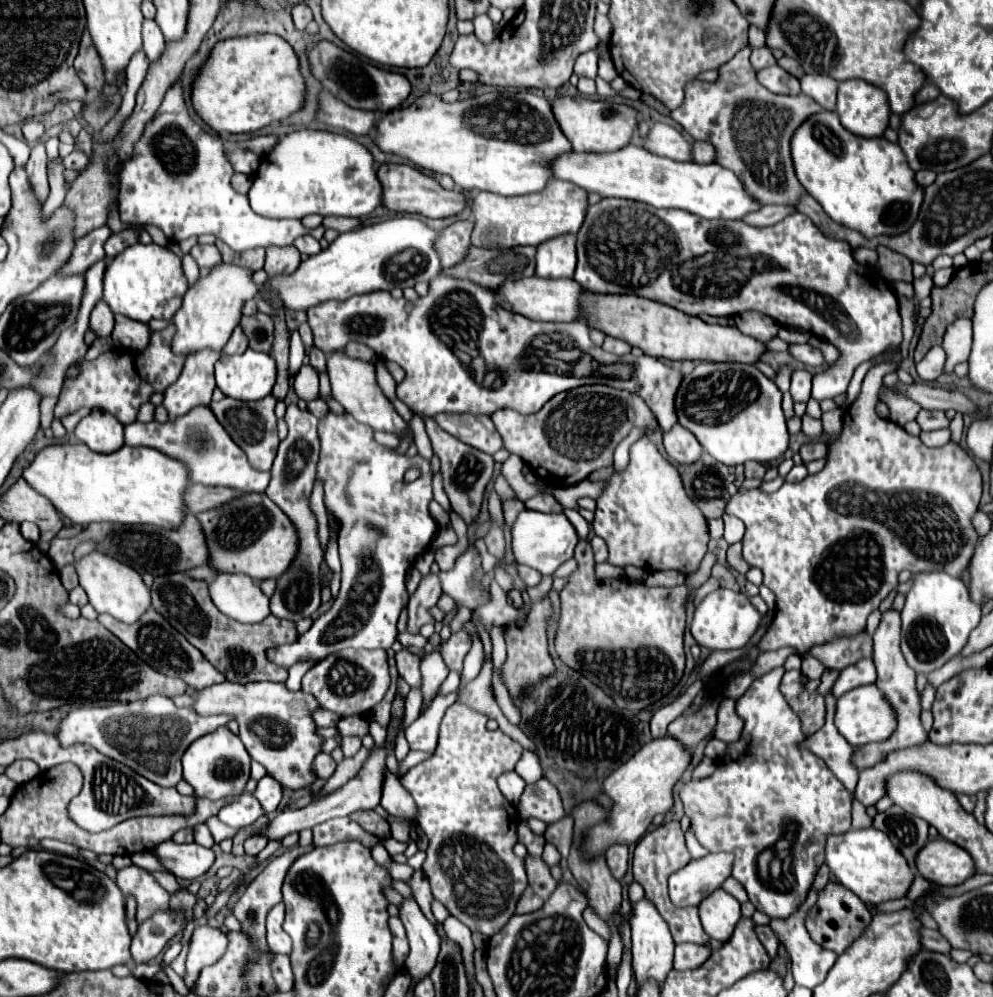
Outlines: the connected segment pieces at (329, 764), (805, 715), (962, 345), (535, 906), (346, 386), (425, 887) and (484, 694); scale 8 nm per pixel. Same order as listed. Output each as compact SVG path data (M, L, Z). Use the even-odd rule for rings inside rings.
M321 752L317 758L315 758L315 774L319 776L319 778L323 778L323 780L327 780L333 772L335 772L335 768L337 768L337 762L331 758L331 754L325 754L325 752Z
M791 670L785 672L779 690L791 710L799 716L803 734L811 736L825 724L825 698L817 692L807 692L803 688L805 684L803 674L799 670Z
M959 318L959 320L955 320L953 324L947 326L947 332L945 332L943 344L941 344L943 350L945 350L945 354L947 354L943 374L951 374L953 368L955 368L959 362L965 362L965 360L969 358L971 338L973 338L971 320Z
M527 856L525 868L529 876L529 886L517 904L517 914L529 914L539 910L545 904L545 900L551 896L551 892L557 888L557 882L553 880L547 864L541 858Z
M335 352L329 358L329 378L331 378L331 388L335 400L361 424L371 426L373 430L385 430L391 434L397 434L403 438L407 430L407 422L397 414L393 404L387 400L387 396L381 392L375 380L375 366L371 362L361 362L347 358L343 352Z
M415 872L413 878L411 878L411 882L409 882L409 886L413 888L413 896L415 896L415 900L419 902L423 914L431 920L433 925L436 925L437 921L433 914L431 914L431 908L429 908L429 906L431 906L431 900L433 900L433 894L431 894L431 888L429 888L429 884L427 884L423 872Z
M489 656L489 658L485 658L479 676L477 676L475 680L471 680L467 686L461 688L461 692L457 694L457 702L459 702L459 704L467 704L471 710L479 708L481 714L485 714L485 716L491 718L491 720L497 720L499 728L501 728L507 736L511 736L511 738L517 740L523 748L527 748L527 750L531 750L531 752L537 754L535 744L533 744L531 740L527 740L527 736L525 736L517 726L511 726L511 724L505 720L503 712L499 710L499 706L497 706L497 702L495 702L495 698L493 698L491 674L493 674L493 660L491 660L491 656Z

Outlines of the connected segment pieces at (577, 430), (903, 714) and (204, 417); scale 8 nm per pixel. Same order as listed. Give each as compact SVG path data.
M605 384L579 386L553 396L537 414L523 416L509 408L497 410L493 420L505 448L521 456L543 482L555 484L555 488L579 484L591 472L609 468L617 444L631 432L631 428L637 426L645 432L657 428L655 414L639 396Z
M887 610L883 612L881 616L881 622L873 634L873 662L875 662L875 668L877 668L877 688L881 692L885 692L887 700L893 704L895 708L895 714L899 718L899 726L897 730L893 732L893 736L885 742L879 742L879 744L867 744L863 748L857 748L853 752L853 764L857 766L857 770L863 770L867 766L873 766L875 762L883 760L883 756L887 756L887 752L893 752L893 750L899 750L899 748L907 748L907 746L915 746L915 744L921 744L927 740L927 734L921 726L921 720L919 720L919 714L921 714L921 700L919 700L919 692L915 688L915 672L909 668L909 664L905 662L903 658L903 652L899 648L899 642L901 642L901 618L899 618L899 612L897 610Z
M197 406L191 412L169 420L169 422L133 422L125 426L127 446L149 446L165 456L179 460L187 466L191 482L205 486L227 486L241 492L265 492L269 484L269 472L259 472L249 466L245 452L229 438L225 428L219 424L211 408Z

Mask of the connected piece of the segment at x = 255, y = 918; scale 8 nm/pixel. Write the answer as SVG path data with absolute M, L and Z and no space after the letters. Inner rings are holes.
M311 844L311 846L295 846L295 848L287 850L287 852L283 852L281 856L275 856L275 858L263 868L263 872L249 884L249 888L239 896L239 900L235 902L233 914L241 920L243 932L247 932L247 934L253 936L253 940L255 940L257 948L261 948L261 952L267 950L267 942L265 942L265 916L267 916L267 912L269 912L275 904L281 902L281 884L283 884L283 880L285 880L285 876L287 876L287 872L289 872L289 868L293 866L293 862L295 862L299 856L303 856L305 852L313 850L313 848L315 848L313 844Z

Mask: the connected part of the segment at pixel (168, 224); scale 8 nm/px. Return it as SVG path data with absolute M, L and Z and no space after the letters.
M175 82L155 118L147 124L137 142L131 160L119 172L119 216L125 224L153 224L159 226L173 242L189 236L215 234L227 242L235 252L245 252L257 246L291 246L295 238L311 234L321 240L325 228L305 228L301 220L267 218L251 210L247 196L231 188L233 166L225 158L219 136L205 132L187 114L183 92Z

